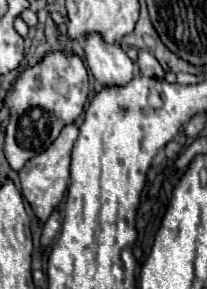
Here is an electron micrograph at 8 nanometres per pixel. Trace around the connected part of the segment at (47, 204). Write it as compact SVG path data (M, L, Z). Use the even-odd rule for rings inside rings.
M67 125L61 135L53 141L51 147L47 147L43 153L39 153L37 157L29 159L25 163L25 167L19 171L19 181L21 181L21 191L23 197L29 201L35 217L39 219L39 223L45 223L51 215L51 211L59 205L59 201L65 195L67 183L69 183L69 165L71 165L71 149L73 143L79 135L77 125Z

